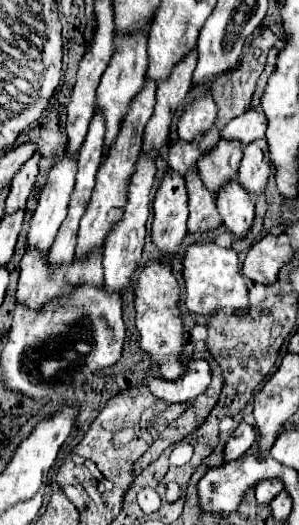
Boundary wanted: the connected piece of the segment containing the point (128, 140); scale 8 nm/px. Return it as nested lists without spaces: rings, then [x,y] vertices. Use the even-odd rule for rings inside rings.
[[[145,78],[143,90],[129,104],[129,110],[121,122],[117,140],[103,152],[103,160],[101,160],[97,176],[95,176],[95,188],[93,188],[89,204],[87,204],[87,210],[81,218],[77,250],[75,250],[75,256],[79,256],[79,258],[93,248],[101,248],[103,238],[107,236],[107,230],[111,230],[111,226],[115,224],[115,218],[119,218],[119,206],[123,206],[123,194],[127,194],[127,178],[131,176],[135,158],[139,156],[139,150],[143,144],[143,130],[145,130],[147,118],[151,118],[151,110],[155,104],[155,90],[157,90],[155,80]]]

